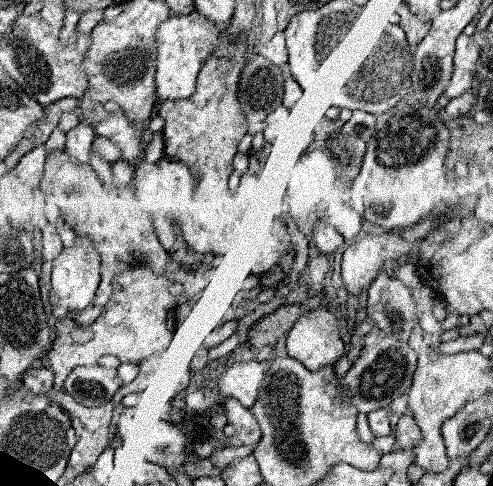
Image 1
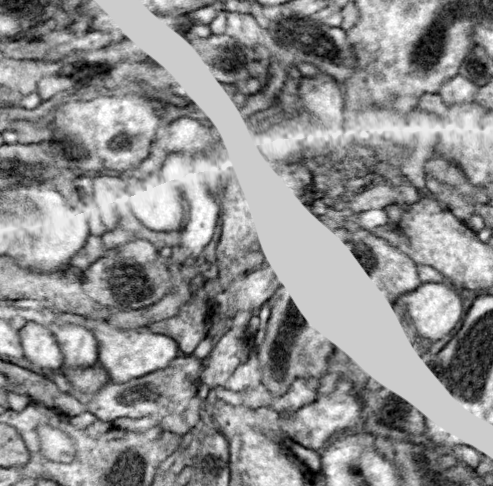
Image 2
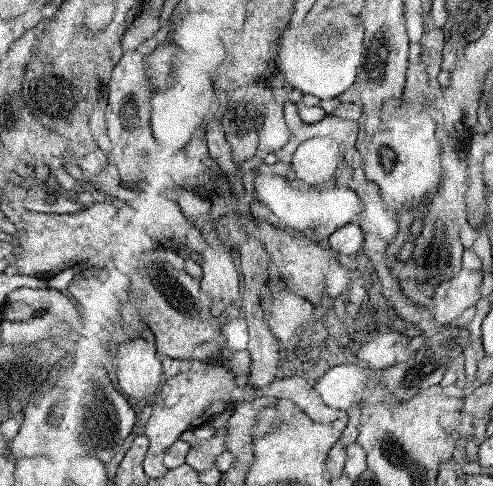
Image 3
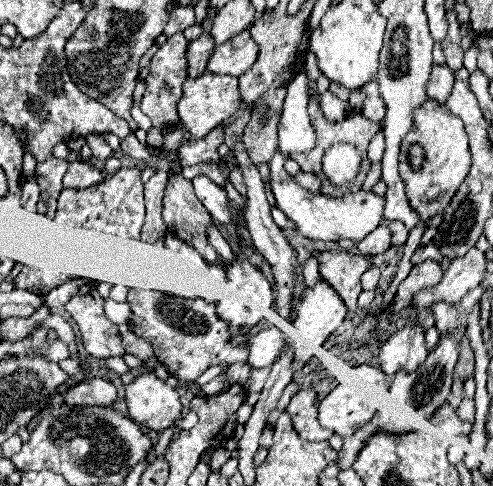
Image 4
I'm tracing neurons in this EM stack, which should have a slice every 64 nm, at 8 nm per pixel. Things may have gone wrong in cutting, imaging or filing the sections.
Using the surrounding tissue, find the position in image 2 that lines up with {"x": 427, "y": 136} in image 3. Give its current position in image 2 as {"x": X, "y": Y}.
{"x": 93, "y": 107}

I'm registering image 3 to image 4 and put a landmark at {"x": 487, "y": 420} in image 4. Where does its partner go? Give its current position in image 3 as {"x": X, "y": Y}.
{"x": 476, "y": 396}

